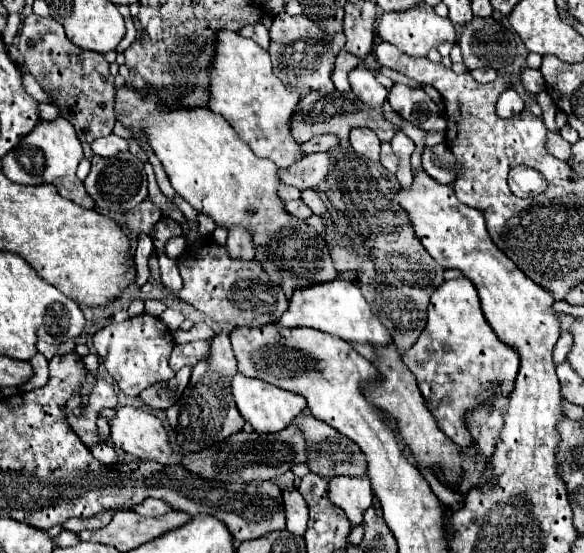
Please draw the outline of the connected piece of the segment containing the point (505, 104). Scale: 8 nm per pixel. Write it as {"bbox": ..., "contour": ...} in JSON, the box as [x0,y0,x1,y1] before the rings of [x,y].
{"bbox":[496,88,526,118],"contour":[[[510,88],[500,94],[498,104],[496,104],[496,114],[500,118],[512,118],[514,114],[520,114],[524,108],[526,108],[524,98],[514,88]]]}

